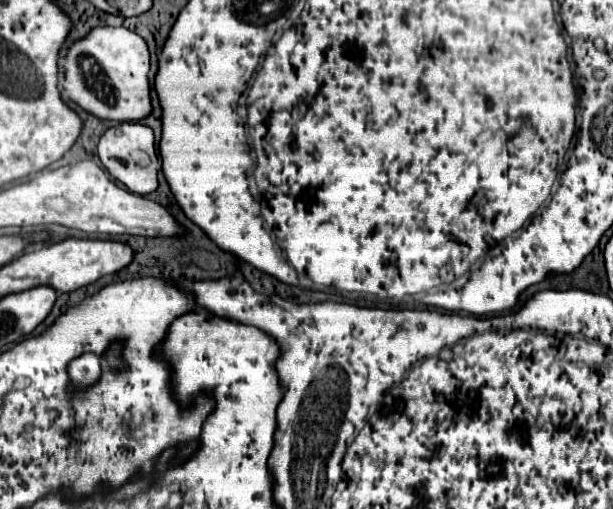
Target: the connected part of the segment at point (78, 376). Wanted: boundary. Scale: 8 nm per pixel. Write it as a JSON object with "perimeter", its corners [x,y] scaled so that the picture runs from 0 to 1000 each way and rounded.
{"perimeter":[[[148,694],[132,697],[113,717],[113,737],[122,756],[148,756],[152,749],[158,749],[158,741],[165,741],[162,701]]]}

